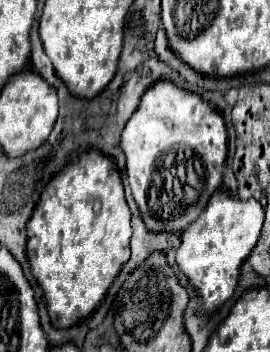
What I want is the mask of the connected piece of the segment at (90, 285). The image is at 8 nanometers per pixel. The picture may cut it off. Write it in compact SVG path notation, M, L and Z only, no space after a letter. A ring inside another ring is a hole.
M96 150L80 154L66 172L58 172L42 192L32 218L28 220L28 260L32 274L44 290L48 314L54 328L70 328L90 316L104 300L108 288L118 276L122 264L130 260L130 208L124 198L124 186L118 166Z

